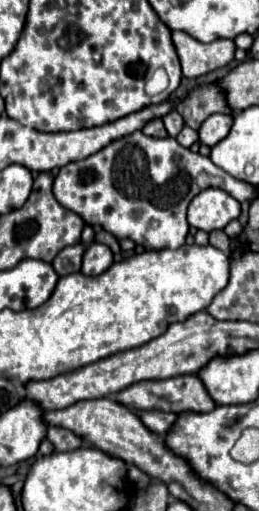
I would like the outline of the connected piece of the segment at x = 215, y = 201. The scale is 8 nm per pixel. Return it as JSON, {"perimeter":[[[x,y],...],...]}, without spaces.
{"perimeter":[[[222,189],[200,191],[188,207],[188,223],[202,231],[224,229],[232,219],[240,217],[240,201]]]}

